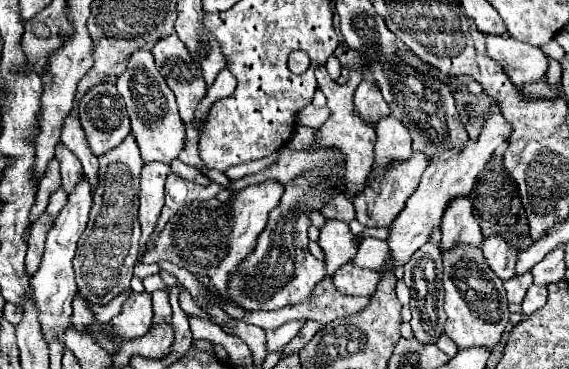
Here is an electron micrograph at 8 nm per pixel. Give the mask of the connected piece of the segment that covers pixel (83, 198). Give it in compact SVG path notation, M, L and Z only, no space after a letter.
M86 176L82 178L82 182L72 190L72 194L68 196L66 206L60 210L58 218L54 220L54 226L46 238L46 250L42 256L42 264L40 268L34 272L32 276L32 294L34 300L38 302L38 310L40 310L40 324L44 330L46 340L50 340L52 336L62 336L66 326L70 326L70 314L72 314L72 298L76 294L76 282L74 282L74 270L72 270L72 258L76 252L76 244L78 238L82 236L86 222L88 222L88 210L92 206L92 186L90 182L86 182Z

